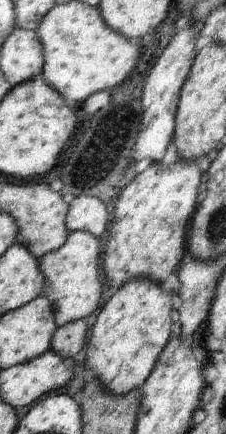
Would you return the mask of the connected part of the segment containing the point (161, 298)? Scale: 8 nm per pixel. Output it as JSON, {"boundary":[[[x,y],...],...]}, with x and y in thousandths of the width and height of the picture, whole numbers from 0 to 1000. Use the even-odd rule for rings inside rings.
{"boundary":[[[588,643],[540,654],[491,689],[456,705],[403,753],[403,776],[385,788],[376,848],[420,857],[425,876],[500,910],[553,910],[615,896],[668,862],[717,806],[779,756],[779,724],[757,707],[770,675],[721,671],[717,657],[664,643]]]}

